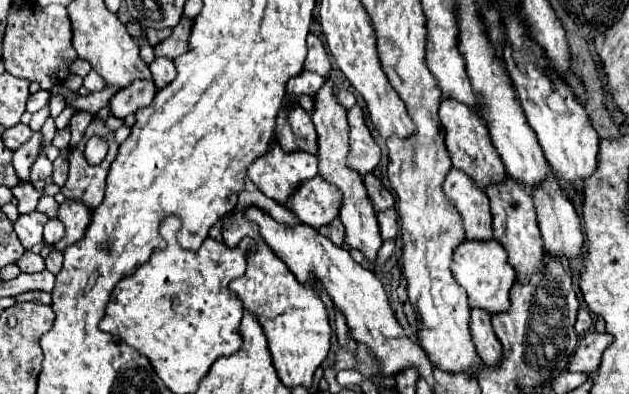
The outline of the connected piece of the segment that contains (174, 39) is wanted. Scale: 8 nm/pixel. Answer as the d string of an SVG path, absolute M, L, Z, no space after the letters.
M184 18L180 20L180 24L172 30L172 34L162 40L160 44L154 46L154 54L156 56L164 56L164 58L176 58L182 52L188 50L188 36L190 36L190 28L192 28L192 20Z

